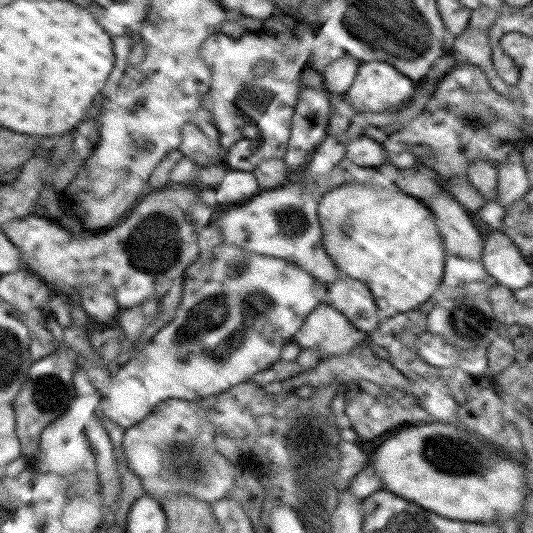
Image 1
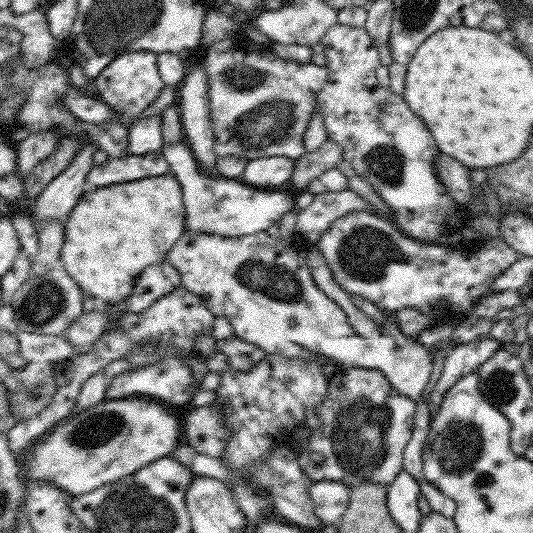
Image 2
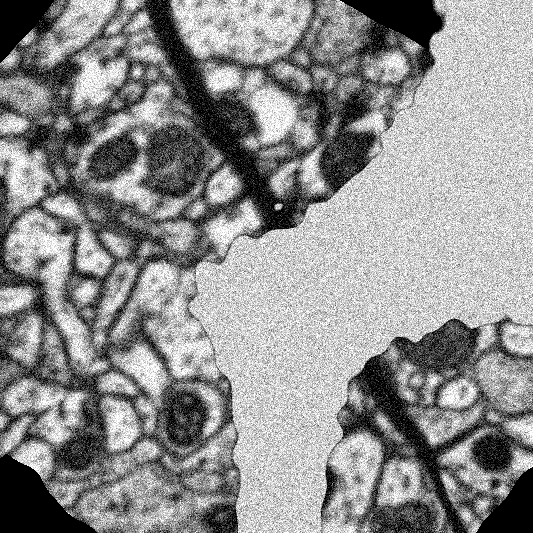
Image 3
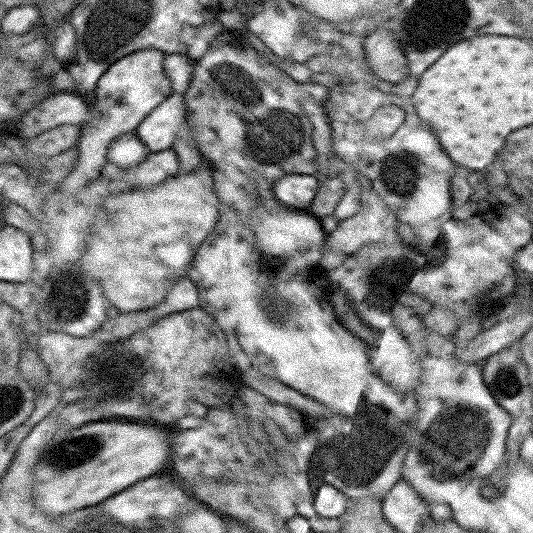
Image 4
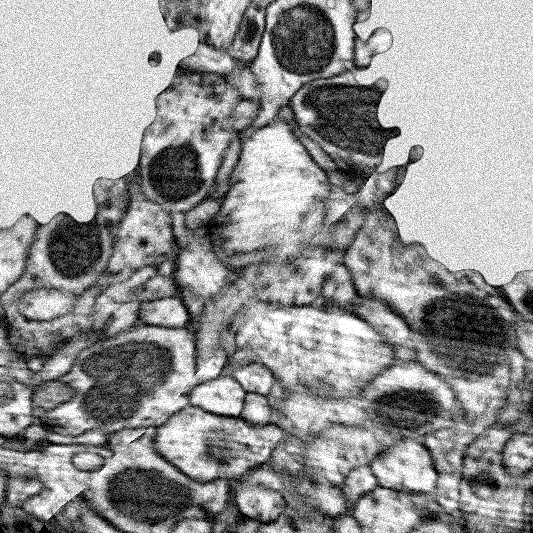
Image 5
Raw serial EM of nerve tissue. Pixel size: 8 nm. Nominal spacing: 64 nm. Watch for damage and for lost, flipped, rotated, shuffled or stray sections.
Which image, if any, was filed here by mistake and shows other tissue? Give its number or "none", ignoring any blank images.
none

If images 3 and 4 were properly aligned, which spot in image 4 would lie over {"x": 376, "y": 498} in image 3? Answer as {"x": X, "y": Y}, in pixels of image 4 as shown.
{"x": 107, "y": 499}

